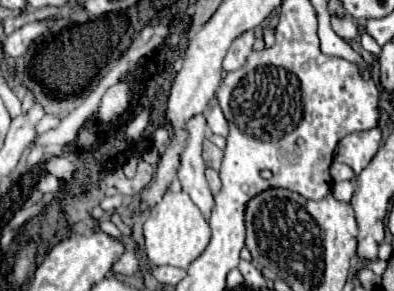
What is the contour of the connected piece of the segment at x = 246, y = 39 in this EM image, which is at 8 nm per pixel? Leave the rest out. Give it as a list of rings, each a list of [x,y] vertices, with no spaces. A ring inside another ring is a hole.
[[[244,32],[242,36],[238,36],[238,40],[232,42],[226,58],[224,58],[224,70],[230,72],[230,70],[238,70],[246,58],[250,56],[252,52],[252,44],[254,44],[254,32]]]

